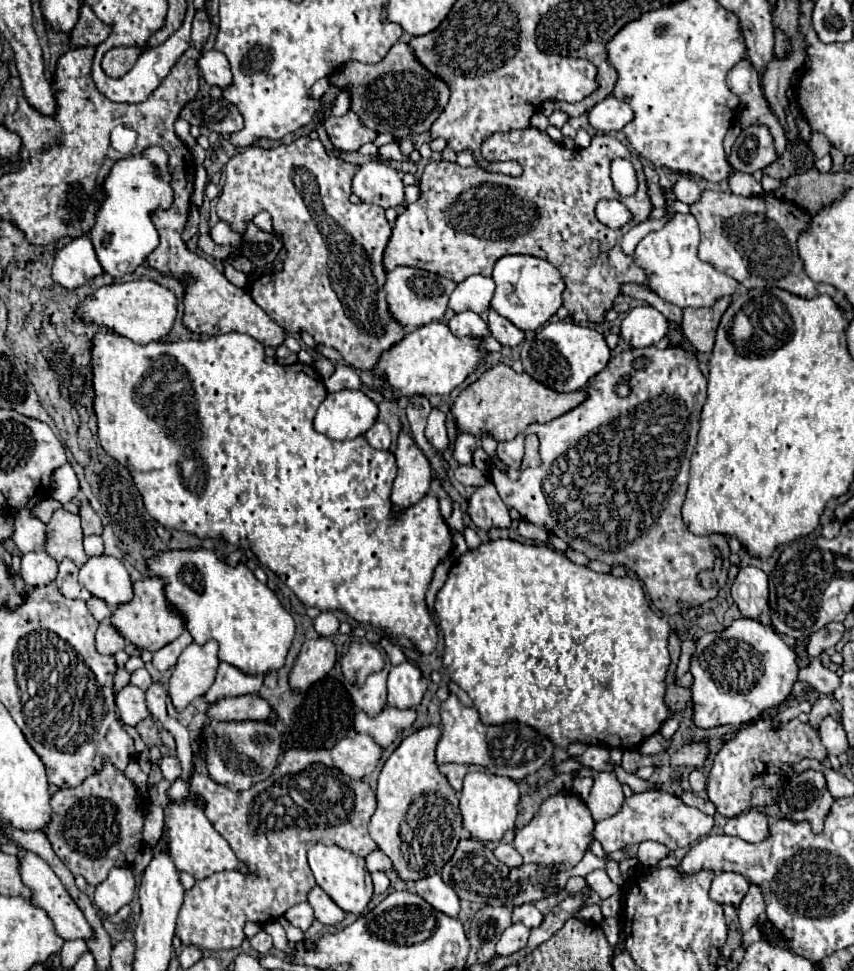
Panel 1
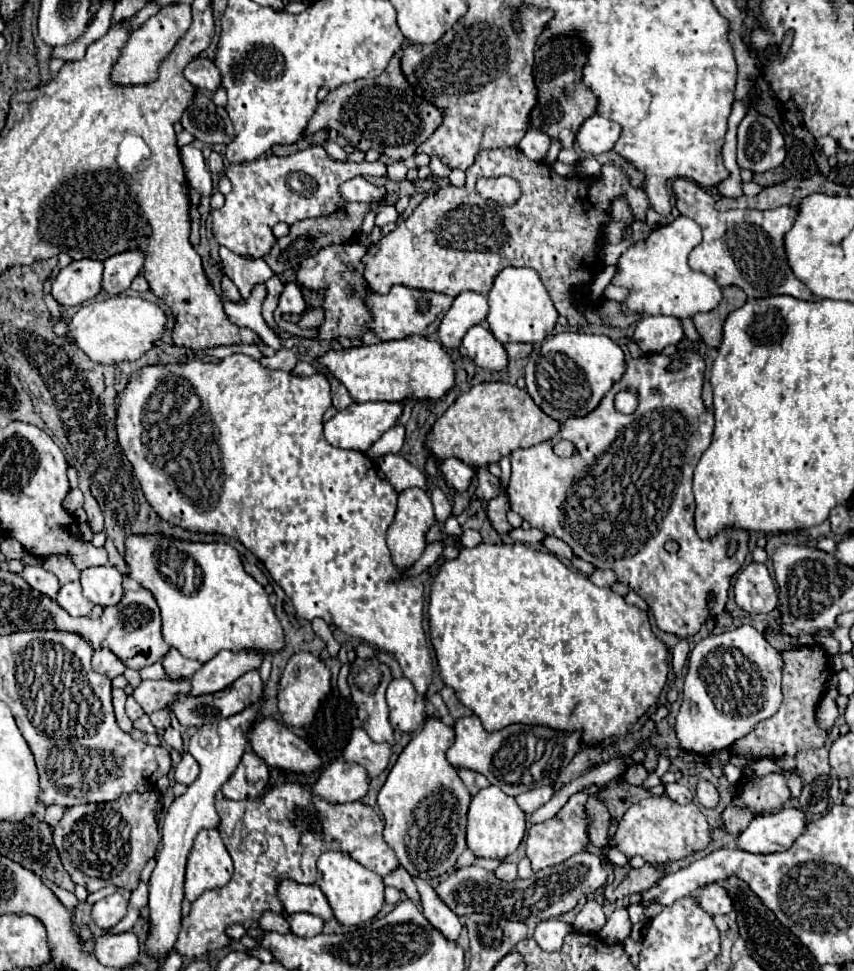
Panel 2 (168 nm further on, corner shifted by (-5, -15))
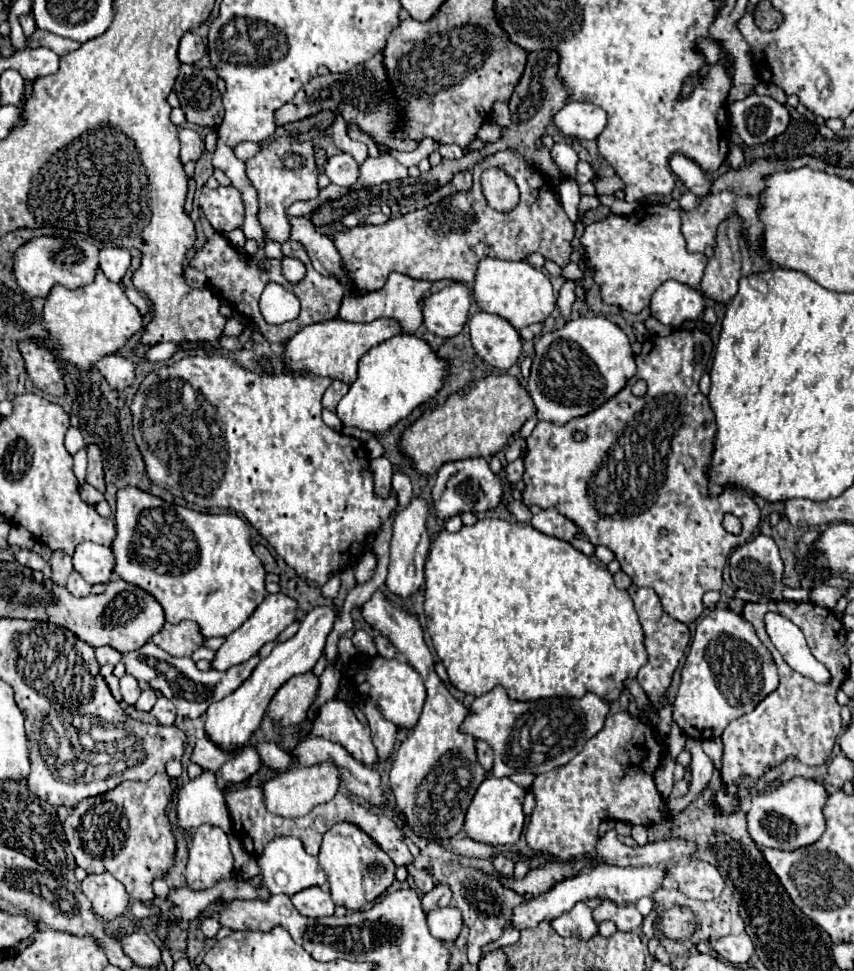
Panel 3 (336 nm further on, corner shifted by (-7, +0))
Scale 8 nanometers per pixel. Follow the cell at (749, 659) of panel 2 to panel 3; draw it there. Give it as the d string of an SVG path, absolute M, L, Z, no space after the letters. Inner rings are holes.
M715 608L695 630L681 672L679 694L673 702L673 720L689 738L705 740L721 736L731 720L751 712L777 688L777 684L777 666L771 652L761 644L757 632L753 632L753 624L749 624L739 612Z

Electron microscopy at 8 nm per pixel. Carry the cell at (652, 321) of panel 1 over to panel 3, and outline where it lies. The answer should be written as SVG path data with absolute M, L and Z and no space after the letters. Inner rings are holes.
M667 280L661 284L649 304L651 316L665 326L681 326L687 320L697 320L703 314L705 298L699 290L693 290L681 282Z

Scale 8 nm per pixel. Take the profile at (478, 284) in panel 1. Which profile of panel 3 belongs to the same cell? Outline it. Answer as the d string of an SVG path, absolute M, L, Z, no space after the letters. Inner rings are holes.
M453 282L441 292L431 294L423 300L423 322L427 330L441 338L457 336L467 322L471 300L473 290L465 282Z

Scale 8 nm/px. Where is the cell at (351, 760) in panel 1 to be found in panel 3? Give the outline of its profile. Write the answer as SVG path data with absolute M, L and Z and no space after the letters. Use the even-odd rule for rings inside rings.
M325 762L325 764L307 766L307 768L297 766L263 784L265 804L267 804L267 810L279 816L289 816L289 818L305 816L313 806L329 802L337 794L339 784L341 784L341 770L335 764Z

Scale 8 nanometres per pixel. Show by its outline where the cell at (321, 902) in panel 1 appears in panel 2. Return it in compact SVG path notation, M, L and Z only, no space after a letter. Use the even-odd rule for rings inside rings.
M281 879L277 883L277 897L289 915L313 913L325 921L333 919L333 911L327 903L327 897L317 885L303 885L293 879Z

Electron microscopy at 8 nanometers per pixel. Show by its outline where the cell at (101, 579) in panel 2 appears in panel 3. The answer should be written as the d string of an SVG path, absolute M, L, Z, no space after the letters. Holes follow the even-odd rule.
M83 542L75 548L73 568L89 584L107 584L113 574L113 550L101 544Z

